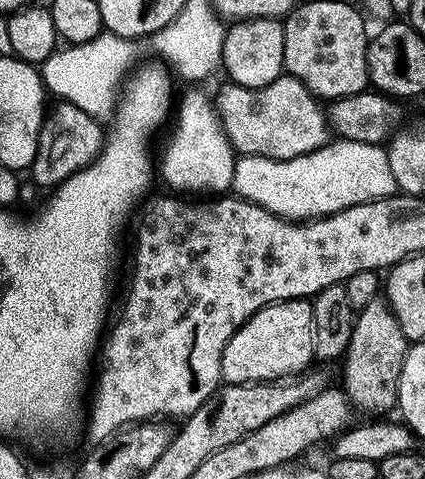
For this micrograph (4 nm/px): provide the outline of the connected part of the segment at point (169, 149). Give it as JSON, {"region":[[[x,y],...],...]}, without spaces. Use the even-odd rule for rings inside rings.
{"region":[[[190,90],[183,100],[181,97],[179,108],[180,114],[174,124],[174,132],[166,144],[162,162],[160,158],[160,178],[163,178],[174,192],[207,190],[210,193],[207,195],[218,196],[229,191],[234,184],[236,151],[222,127],[211,95],[209,98],[198,90]]]}

